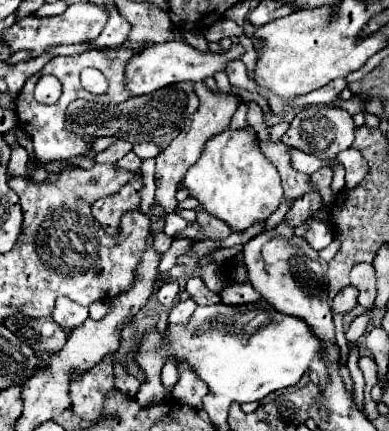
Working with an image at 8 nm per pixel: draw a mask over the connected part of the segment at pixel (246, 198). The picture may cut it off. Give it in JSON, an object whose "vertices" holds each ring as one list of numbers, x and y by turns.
{"vertices":[[224,130,222,134,216,134,208,140,202,156,212,156,212,162,200,158,192,165,186,172,182,190,176,196,180,202,188,198,198,200,208,214,226,222,232,232,244,232,252,224,268,220,284,200,278,170,262,154,256,138,248,130]]}

